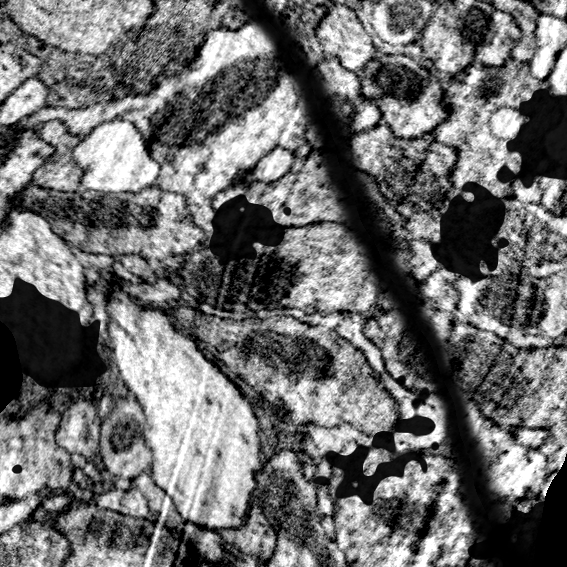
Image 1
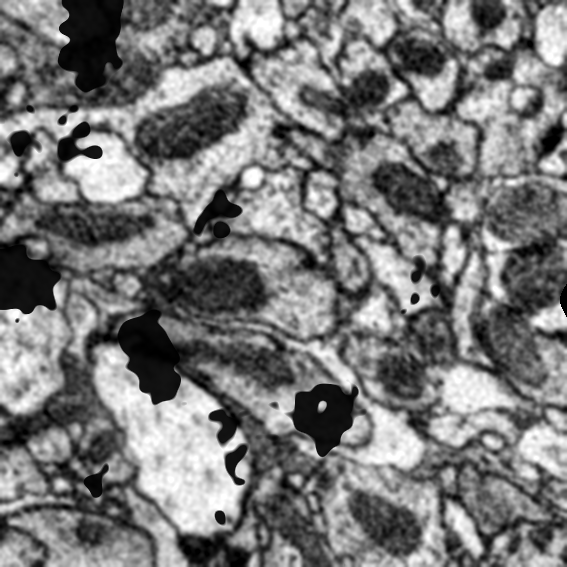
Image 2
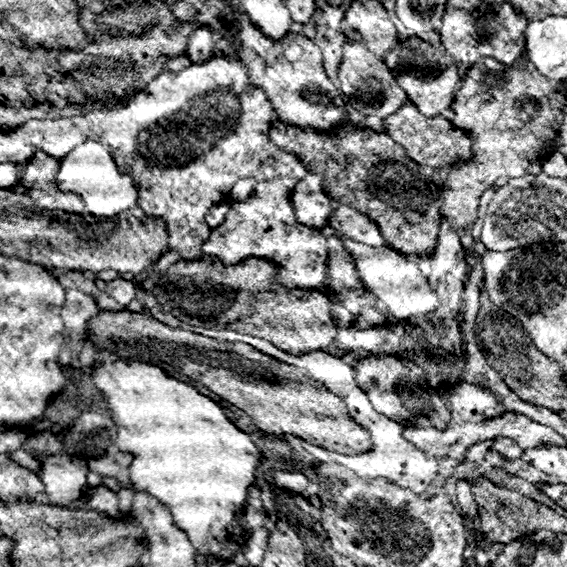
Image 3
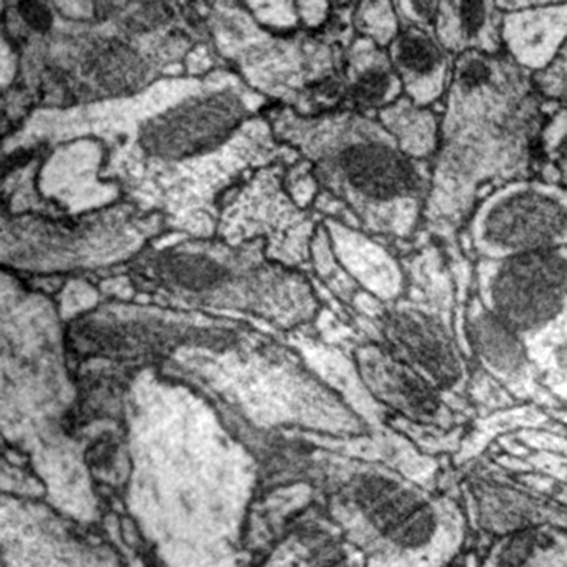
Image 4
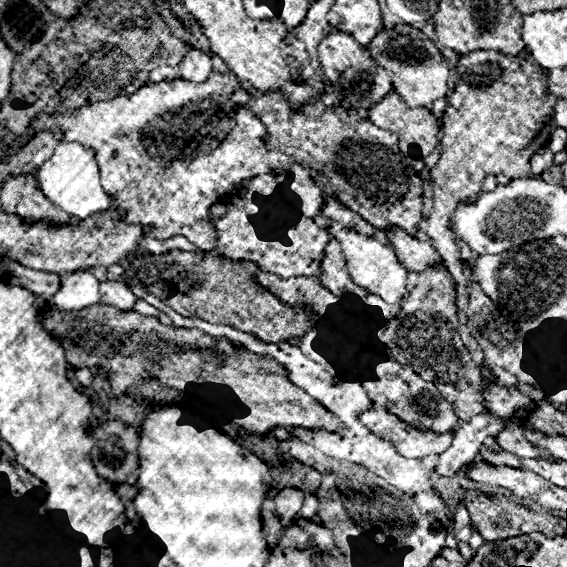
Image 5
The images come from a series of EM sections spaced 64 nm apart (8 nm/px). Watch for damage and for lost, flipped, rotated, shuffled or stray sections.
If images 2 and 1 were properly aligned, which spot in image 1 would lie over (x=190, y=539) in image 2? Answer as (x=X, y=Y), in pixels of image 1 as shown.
(x=204, y=540)

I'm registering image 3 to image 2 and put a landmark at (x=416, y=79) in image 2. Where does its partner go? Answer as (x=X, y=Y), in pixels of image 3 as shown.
(x=419, y=88)

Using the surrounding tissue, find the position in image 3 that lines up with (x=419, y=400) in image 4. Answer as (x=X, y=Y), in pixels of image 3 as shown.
(x=422, y=410)

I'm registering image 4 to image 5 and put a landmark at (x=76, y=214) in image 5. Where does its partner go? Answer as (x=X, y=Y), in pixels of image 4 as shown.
(x=66, y=216)

